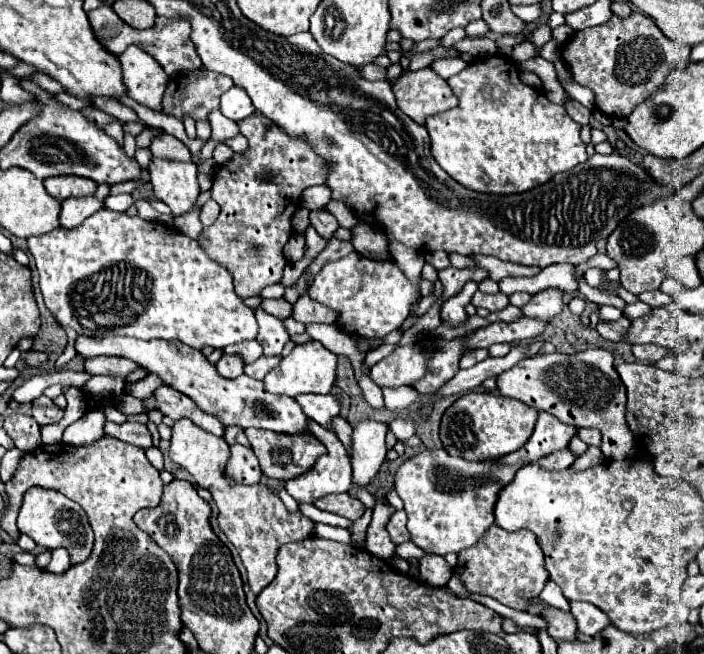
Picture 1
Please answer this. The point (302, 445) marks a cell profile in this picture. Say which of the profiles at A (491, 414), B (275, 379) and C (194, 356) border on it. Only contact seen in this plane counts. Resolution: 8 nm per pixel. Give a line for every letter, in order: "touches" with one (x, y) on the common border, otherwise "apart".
A: apart
B: apart
C: touches (276, 431)

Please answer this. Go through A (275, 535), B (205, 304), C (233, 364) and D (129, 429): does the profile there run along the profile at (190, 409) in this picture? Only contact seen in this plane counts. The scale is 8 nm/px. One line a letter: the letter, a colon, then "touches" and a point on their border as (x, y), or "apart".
A: touches (199, 426)
B: apart
C: apart
D: apart

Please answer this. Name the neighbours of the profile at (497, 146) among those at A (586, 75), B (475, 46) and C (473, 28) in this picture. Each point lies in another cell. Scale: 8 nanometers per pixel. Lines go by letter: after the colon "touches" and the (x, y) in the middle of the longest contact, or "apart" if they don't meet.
A: apart
B: touches (485, 55)
C: apart

